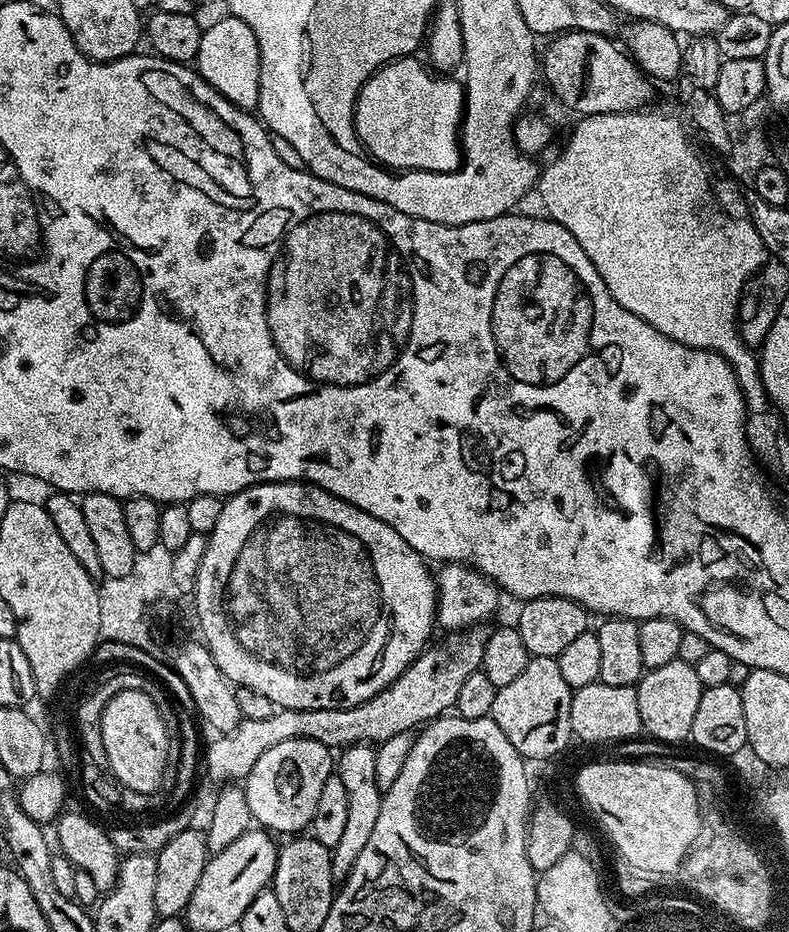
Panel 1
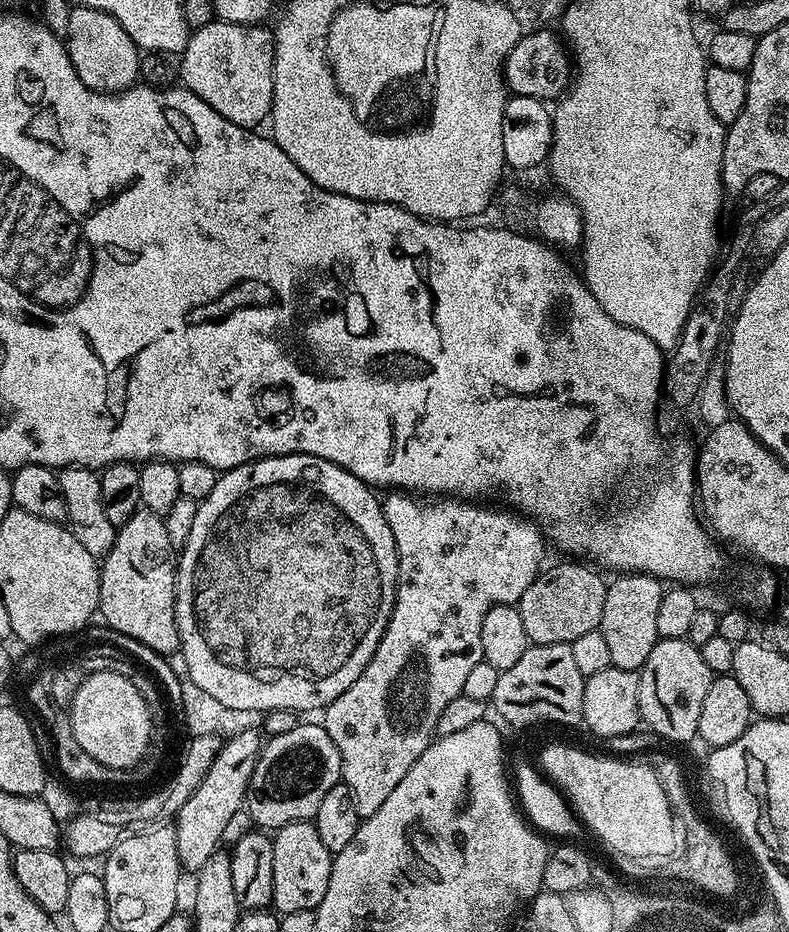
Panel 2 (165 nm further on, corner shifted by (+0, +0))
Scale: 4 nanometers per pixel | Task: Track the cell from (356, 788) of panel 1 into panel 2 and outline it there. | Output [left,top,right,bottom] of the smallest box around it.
[322,490,546,818]

